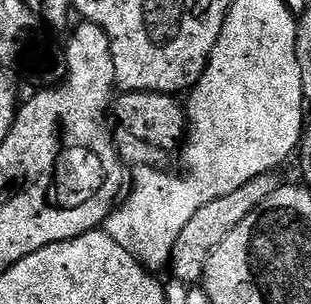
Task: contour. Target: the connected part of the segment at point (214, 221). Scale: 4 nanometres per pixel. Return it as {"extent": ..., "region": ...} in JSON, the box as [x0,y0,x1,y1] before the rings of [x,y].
{"extent":[170,172,282,287],"region":[[[275,172],[258,175],[250,179],[250,183],[238,187],[238,191],[214,199],[196,212],[194,219],[190,219],[190,223],[186,223],[182,231],[176,235],[170,267],[178,280],[185,281],[185,286],[188,287],[203,282],[204,272],[210,263],[210,255],[216,250],[218,243],[222,243],[222,239],[226,239],[226,235],[230,235],[230,231],[234,231],[234,227],[238,227],[238,223],[242,223],[242,219],[246,219],[250,211],[266,203],[266,199],[270,199],[270,195],[274,195],[274,191],[280,189],[282,181],[276,176]]]}

